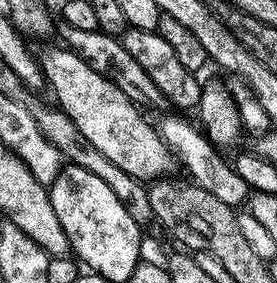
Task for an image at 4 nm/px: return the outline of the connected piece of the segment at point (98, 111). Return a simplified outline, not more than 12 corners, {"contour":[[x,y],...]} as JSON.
{"contour":[[67,48],[39,53],[46,86],[95,151],[138,181],[171,154],[121,85]]}

